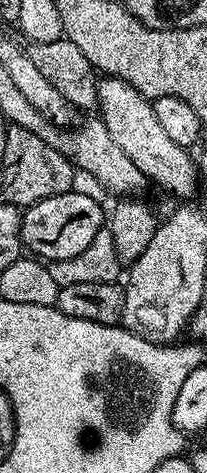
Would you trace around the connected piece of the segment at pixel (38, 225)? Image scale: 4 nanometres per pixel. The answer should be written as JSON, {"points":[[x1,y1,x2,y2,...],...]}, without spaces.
{"points":[[63,193,62,195,54,195,50,199,42,199,38,203,27,206,23,210,20,218,20,243,21,246,31,256,37,259,43,259,45,262,61,261,62,259,74,259,74,255,78,255,85,247,90,247,90,243,94,240,94,235,98,235,98,231,105,228,106,225,106,209,99,201,95,201,87,195,78,193]]}

